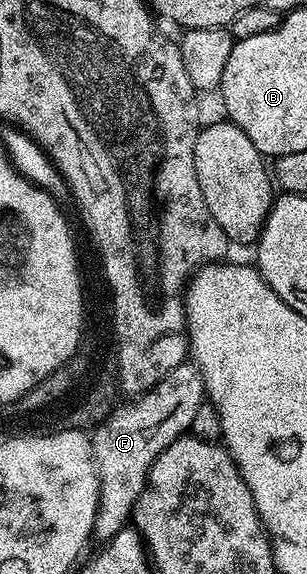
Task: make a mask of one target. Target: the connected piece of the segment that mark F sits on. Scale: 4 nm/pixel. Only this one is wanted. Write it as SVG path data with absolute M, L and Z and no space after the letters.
M185 361L179 363L162 381L158 381L158 385L154 385L143 395L135 396L124 408L114 410L100 426L91 432L92 456L96 458L96 472L100 478L100 500L92 530L97 540L112 539L114 533L121 531L129 522L132 509L148 479L148 470L158 457L158 453L162 453L162 449L166 449L191 428L194 413L198 413L198 405L204 402L206 402L204 382L199 370L195 363Z

